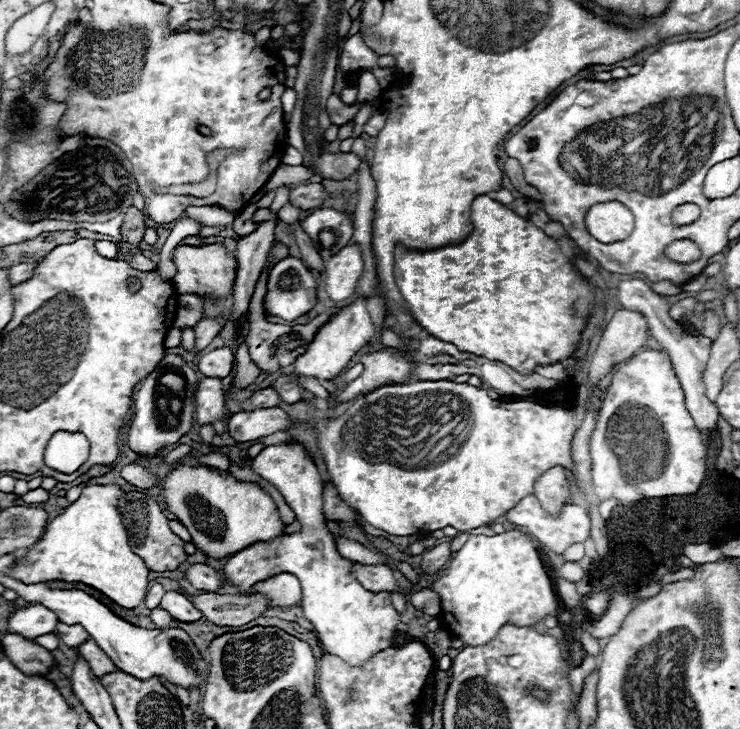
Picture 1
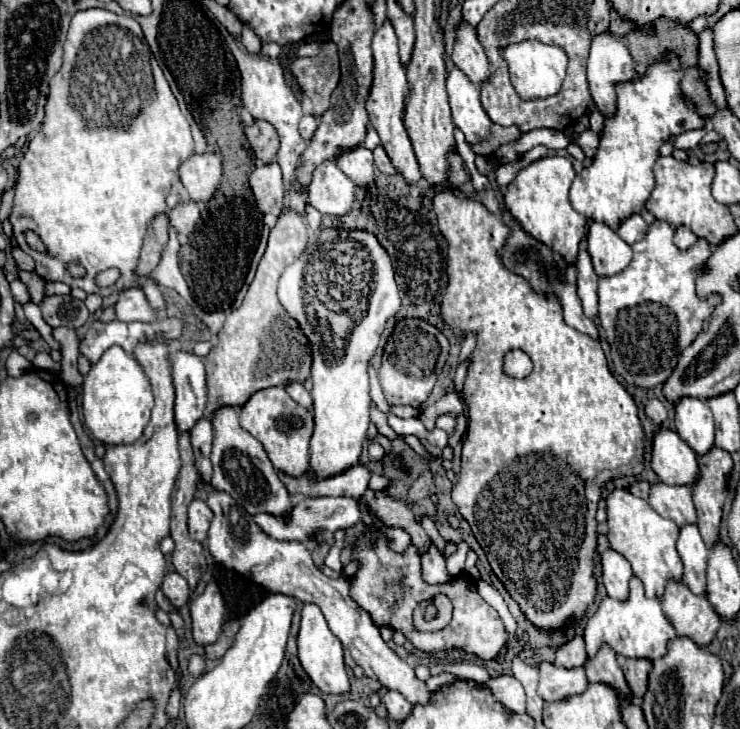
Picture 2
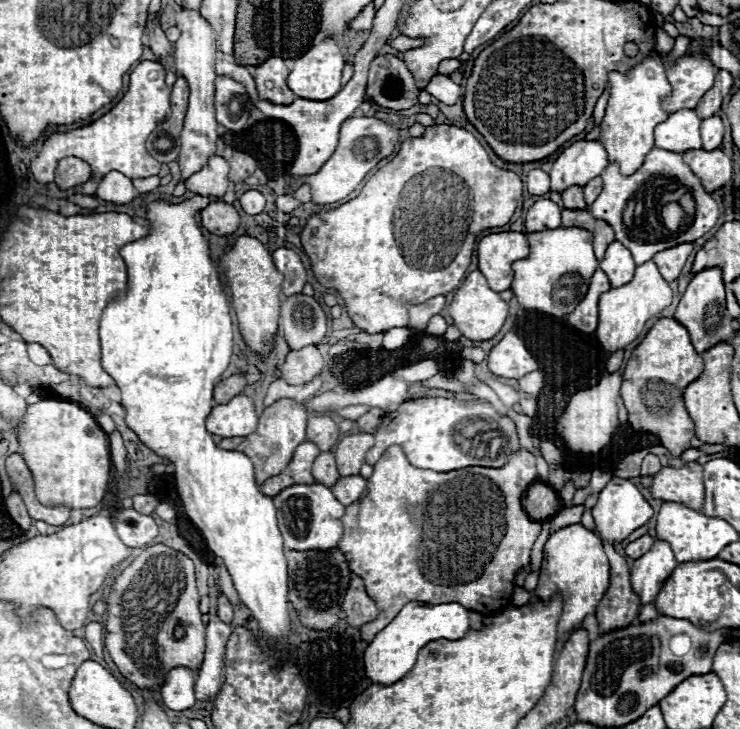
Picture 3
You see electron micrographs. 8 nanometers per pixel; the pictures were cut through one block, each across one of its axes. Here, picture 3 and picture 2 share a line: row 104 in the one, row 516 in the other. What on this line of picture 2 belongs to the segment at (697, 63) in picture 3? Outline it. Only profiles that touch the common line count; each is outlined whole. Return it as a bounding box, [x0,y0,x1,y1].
[646,482,696,526]

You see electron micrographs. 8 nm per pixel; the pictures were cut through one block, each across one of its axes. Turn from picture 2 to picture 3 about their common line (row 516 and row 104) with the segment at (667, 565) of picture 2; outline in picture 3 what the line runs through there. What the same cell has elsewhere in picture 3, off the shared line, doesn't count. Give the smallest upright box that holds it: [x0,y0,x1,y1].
[600,52,672,174]

